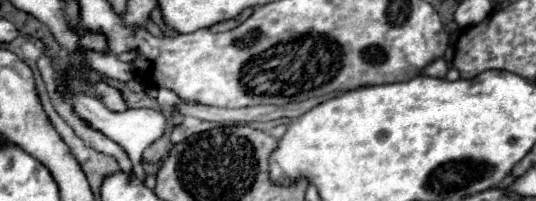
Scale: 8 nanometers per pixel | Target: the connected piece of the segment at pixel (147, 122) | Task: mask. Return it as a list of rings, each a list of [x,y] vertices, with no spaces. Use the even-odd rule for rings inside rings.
[[[68,94],[72,96],[72,106],[76,110],[76,114],[80,116],[80,120],[84,120],[90,128],[102,132],[104,136],[108,136],[110,140],[118,142],[130,156],[130,162],[136,170],[136,176],[140,176],[140,180],[144,180],[146,172],[142,170],[140,158],[146,146],[150,146],[154,140],[158,140],[164,132],[164,116],[158,110],[150,110],[150,108],[140,108],[140,110],[124,110],[124,112],[112,112],[108,110],[98,98],[92,98],[88,94]]]

